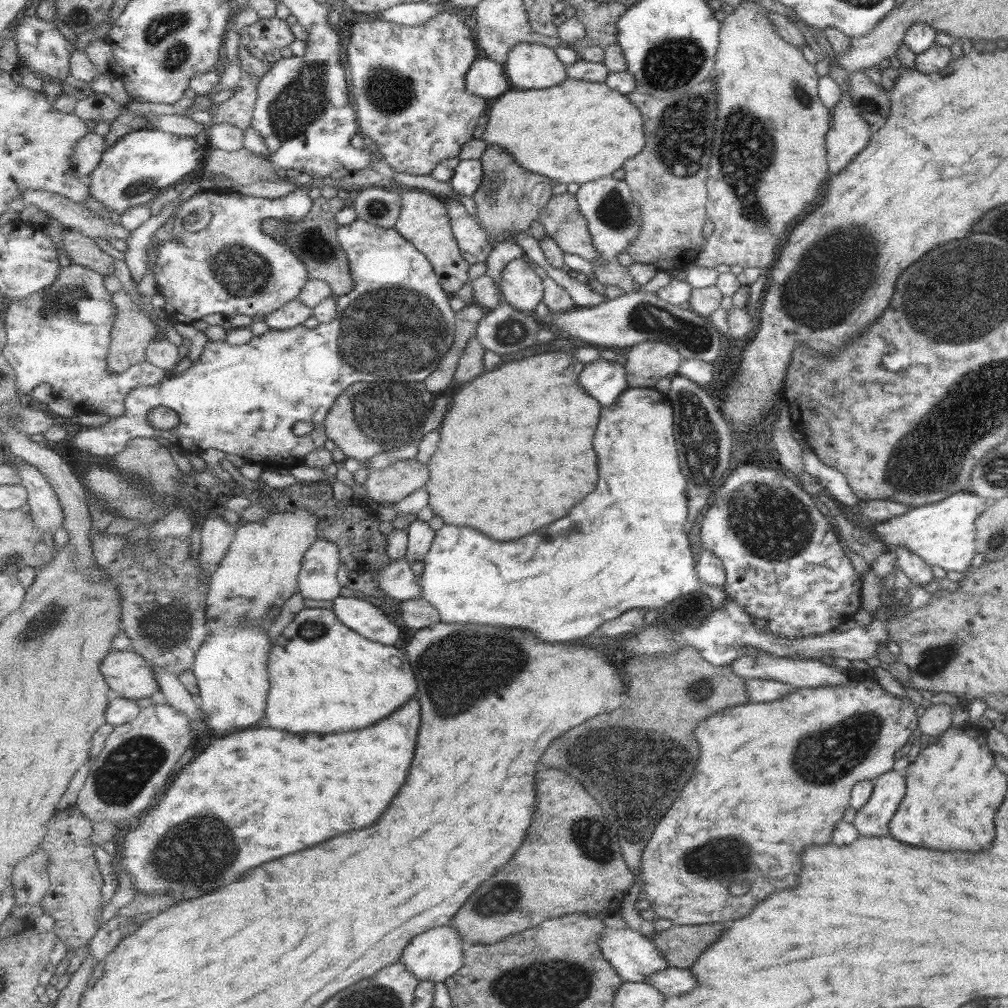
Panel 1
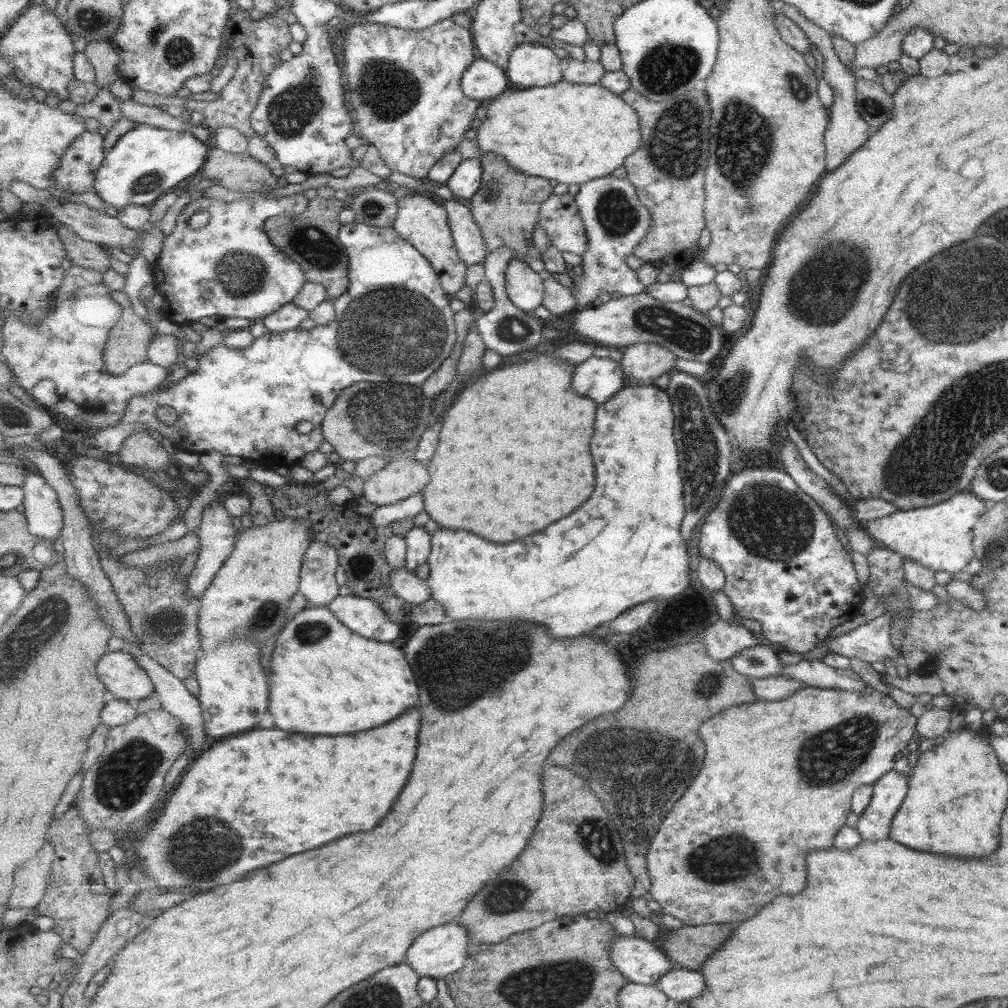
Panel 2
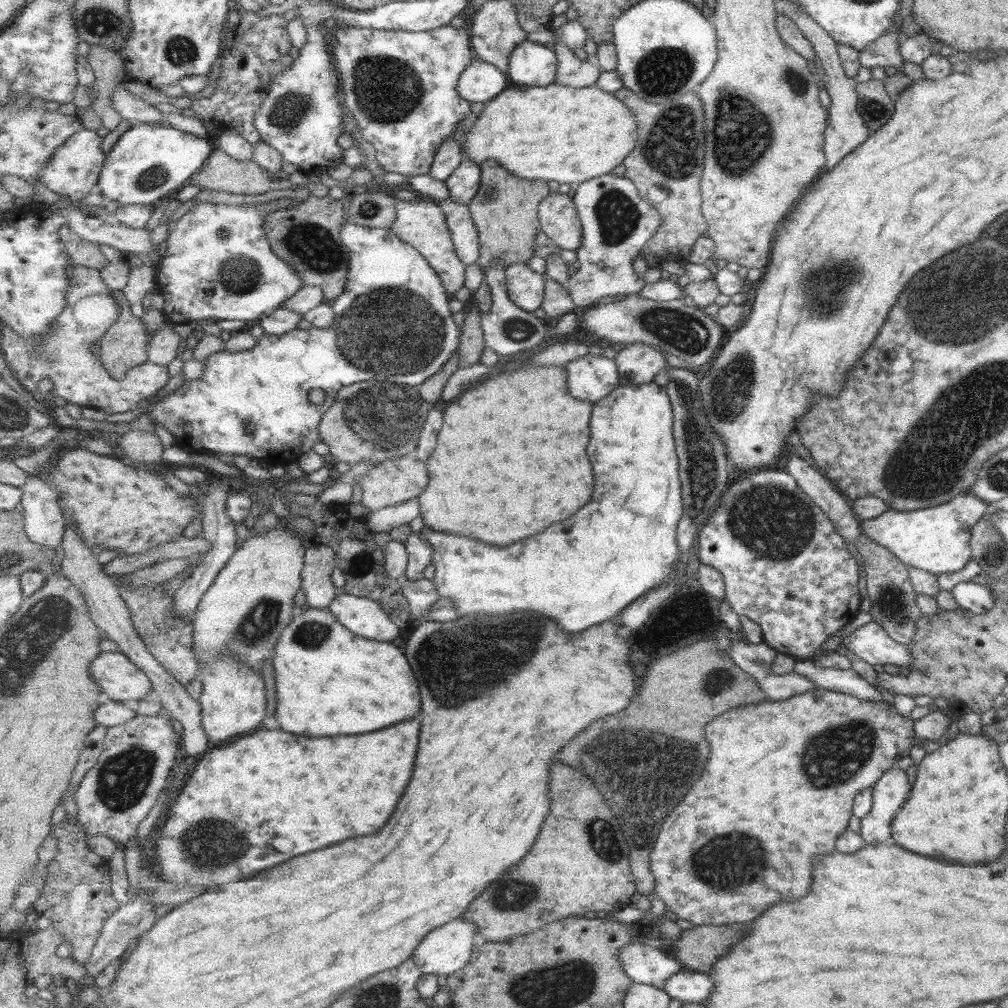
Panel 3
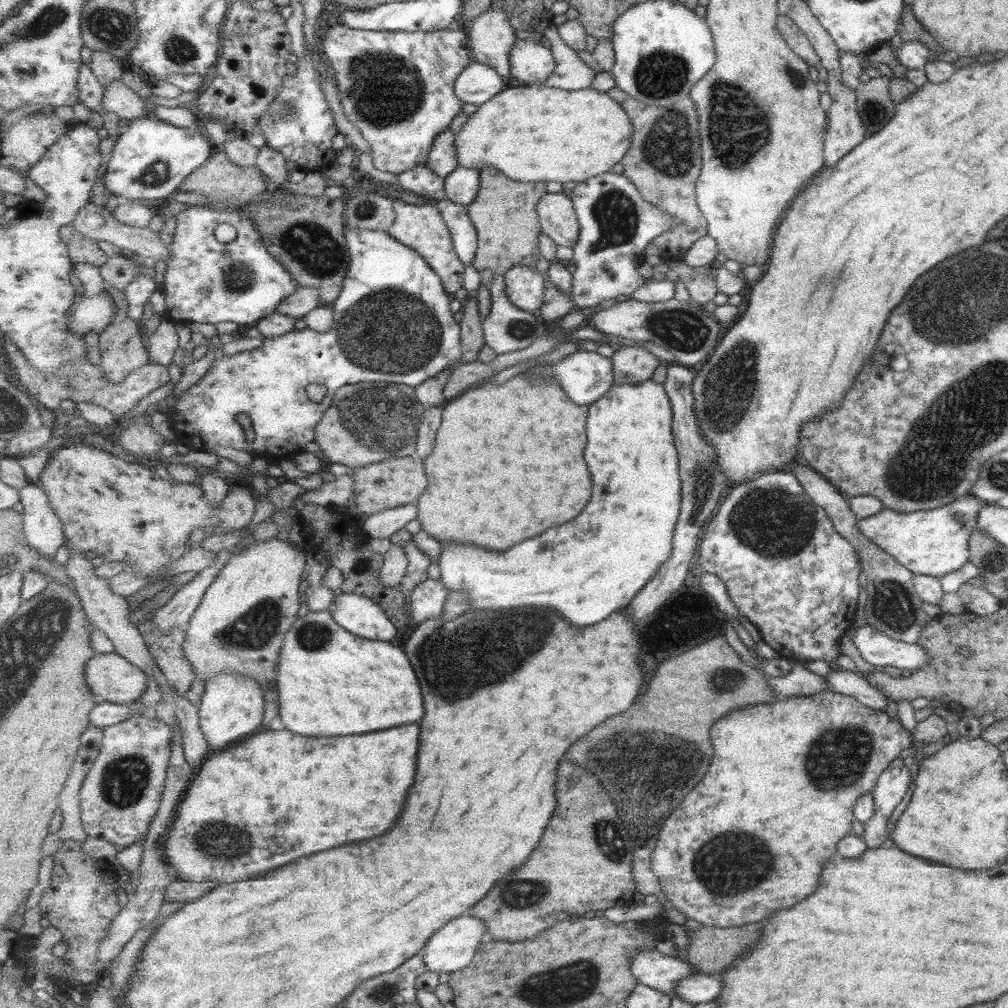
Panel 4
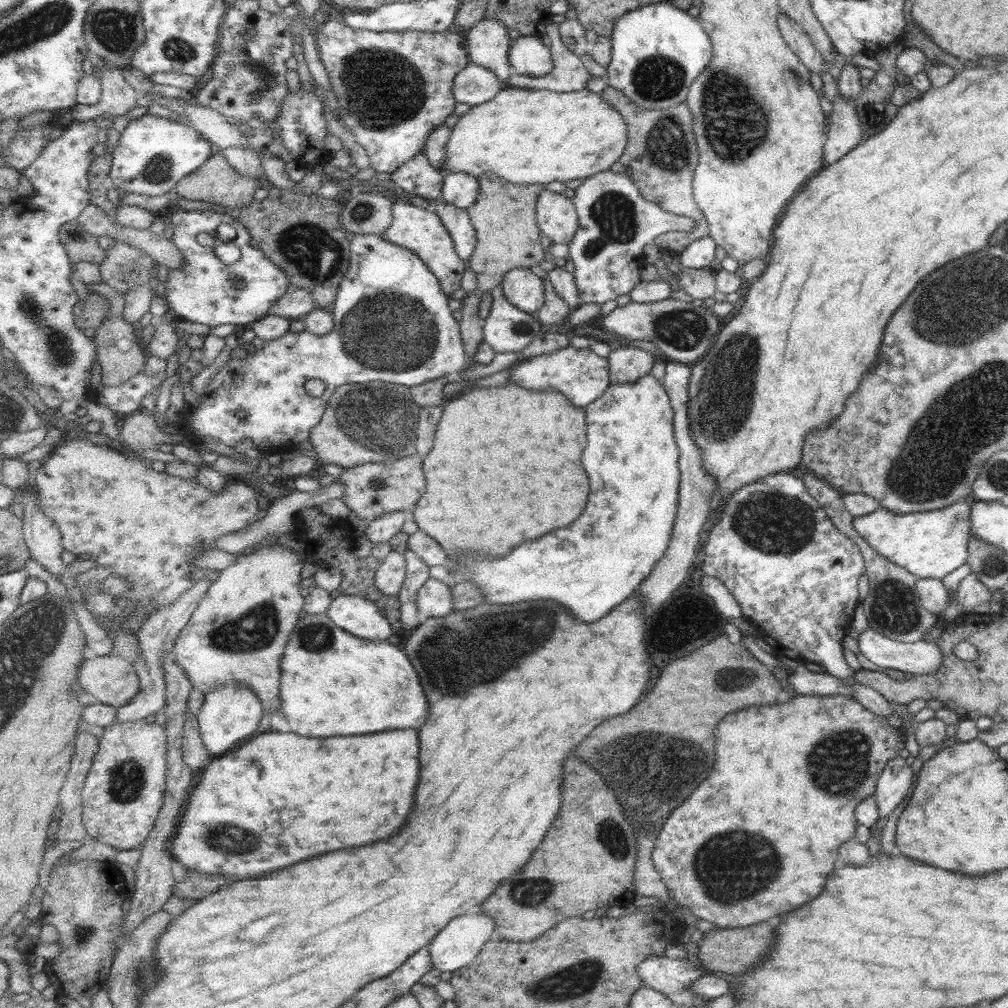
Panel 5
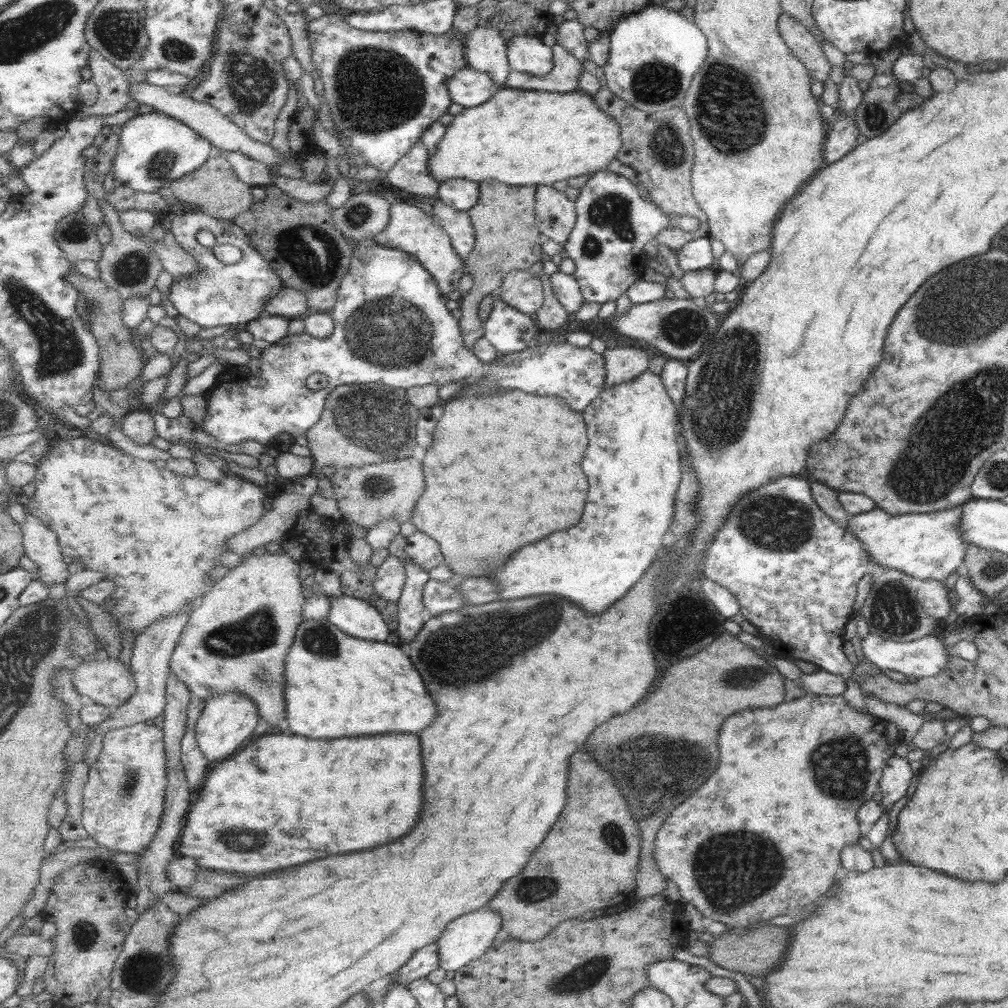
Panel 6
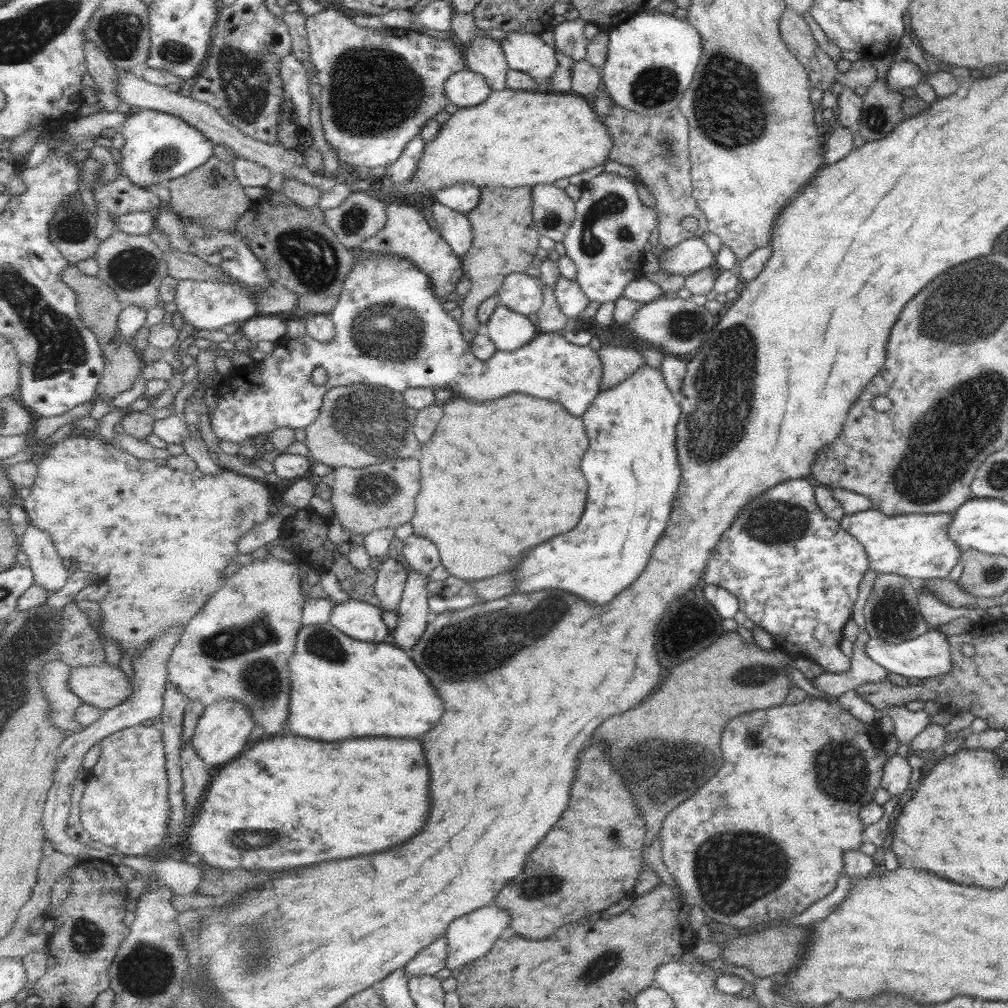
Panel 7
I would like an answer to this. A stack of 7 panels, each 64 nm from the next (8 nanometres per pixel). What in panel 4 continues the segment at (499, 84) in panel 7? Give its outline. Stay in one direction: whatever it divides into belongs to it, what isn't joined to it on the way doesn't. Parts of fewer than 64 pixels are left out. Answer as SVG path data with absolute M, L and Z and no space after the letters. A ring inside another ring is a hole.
M489 7L466 27L473 60L491 65L503 76L512 77L510 51L517 44L517 28L511 25L509 13Z

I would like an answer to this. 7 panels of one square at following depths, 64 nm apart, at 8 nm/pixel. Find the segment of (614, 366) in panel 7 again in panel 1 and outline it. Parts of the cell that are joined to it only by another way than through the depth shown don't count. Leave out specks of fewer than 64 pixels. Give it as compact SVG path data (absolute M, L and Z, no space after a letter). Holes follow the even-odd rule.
M648 341L631 347L626 356L627 380L631 387L654 387L658 380L675 374L684 357L671 344Z

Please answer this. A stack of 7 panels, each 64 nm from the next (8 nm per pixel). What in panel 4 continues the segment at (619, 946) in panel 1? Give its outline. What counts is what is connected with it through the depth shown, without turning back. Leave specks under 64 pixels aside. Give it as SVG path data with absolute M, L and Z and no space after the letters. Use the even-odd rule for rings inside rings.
M655 949L639 951L631 961L631 972L639 983L646 984L668 994L671 998L679 997L675 992L675 983L693 973L696 969L687 961L661 954Z

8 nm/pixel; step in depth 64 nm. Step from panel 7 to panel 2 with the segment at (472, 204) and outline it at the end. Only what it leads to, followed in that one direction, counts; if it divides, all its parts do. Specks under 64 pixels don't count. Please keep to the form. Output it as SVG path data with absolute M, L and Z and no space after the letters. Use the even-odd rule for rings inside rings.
M463 159L446 185L453 191L455 198L471 200L483 186L482 160Z

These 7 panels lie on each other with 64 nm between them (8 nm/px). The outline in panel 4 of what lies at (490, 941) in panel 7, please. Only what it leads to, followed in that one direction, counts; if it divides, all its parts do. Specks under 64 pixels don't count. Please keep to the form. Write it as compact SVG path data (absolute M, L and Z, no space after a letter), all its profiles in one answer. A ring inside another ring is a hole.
M470 913L450 920L440 931L431 935L422 951L423 962L431 972L454 973L467 968L478 947L488 939L483 920Z

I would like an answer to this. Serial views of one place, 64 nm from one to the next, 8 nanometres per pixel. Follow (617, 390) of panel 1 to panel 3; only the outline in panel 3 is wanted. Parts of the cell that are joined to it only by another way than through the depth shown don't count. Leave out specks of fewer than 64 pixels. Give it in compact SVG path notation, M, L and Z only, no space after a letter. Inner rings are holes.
M584 355L565 366L567 385L578 400L596 403L606 399L621 385L618 362L605 356Z

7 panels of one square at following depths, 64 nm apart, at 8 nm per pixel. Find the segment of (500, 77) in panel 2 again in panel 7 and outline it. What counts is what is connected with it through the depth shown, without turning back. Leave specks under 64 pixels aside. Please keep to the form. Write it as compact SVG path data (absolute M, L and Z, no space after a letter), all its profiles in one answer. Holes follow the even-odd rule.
M469 68L451 76L446 82L446 91L450 102L458 108L479 106L493 93L487 77Z

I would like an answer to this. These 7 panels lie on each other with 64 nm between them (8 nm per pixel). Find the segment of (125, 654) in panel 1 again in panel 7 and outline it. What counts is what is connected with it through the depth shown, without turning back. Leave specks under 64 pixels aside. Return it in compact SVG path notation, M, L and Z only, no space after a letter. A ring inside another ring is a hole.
M104 662L73 668L69 685L83 702L104 709L118 707L134 692L134 681L120 667Z

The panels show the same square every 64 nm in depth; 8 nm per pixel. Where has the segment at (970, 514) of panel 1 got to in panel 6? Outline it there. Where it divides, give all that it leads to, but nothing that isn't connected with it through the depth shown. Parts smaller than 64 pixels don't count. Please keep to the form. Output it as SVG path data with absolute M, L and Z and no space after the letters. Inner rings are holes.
M961 505L928 513L890 515L877 508L861 514L849 515L847 530L855 536L875 563L901 571L920 581L942 581L955 571L965 556L961 539Z

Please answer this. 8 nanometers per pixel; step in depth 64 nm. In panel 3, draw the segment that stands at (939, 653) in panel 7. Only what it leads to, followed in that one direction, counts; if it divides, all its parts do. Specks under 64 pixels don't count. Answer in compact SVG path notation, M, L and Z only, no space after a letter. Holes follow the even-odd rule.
M875 621L859 626L842 640L841 644L845 646L847 652L851 652L853 656L876 669L882 664L907 668L911 665L911 654L905 645L887 636L881 625Z

